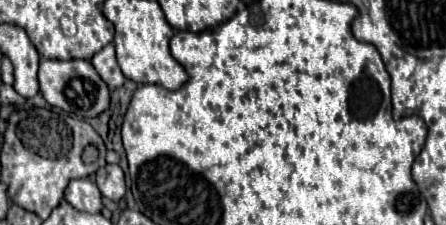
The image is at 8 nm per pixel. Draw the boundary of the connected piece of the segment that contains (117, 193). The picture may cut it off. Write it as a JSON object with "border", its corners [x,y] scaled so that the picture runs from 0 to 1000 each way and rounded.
{"border":[[[238,729],[215,764],[215,827],[224,836],[229,871],[265,898],[283,862],[278,764],[265,729]]]}

